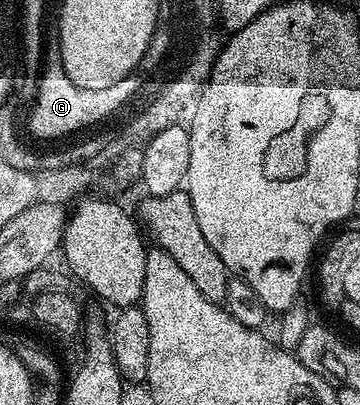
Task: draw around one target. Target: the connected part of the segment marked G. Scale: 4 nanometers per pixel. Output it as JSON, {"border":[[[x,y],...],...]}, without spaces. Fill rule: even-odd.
{"border":[[[52,38],[43,45],[42,67],[39,69],[40,103],[34,103],[36,112],[28,112],[26,120],[28,128],[40,140],[56,140],[59,136],[68,136],[71,132],[80,132],[91,124],[107,118],[116,112],[140,88],[139,75],[133,74],[114,82],[114,86],[106,86],[106,90],[86,90],[78,86],[66,74],[62,66],[59,39]]]}

